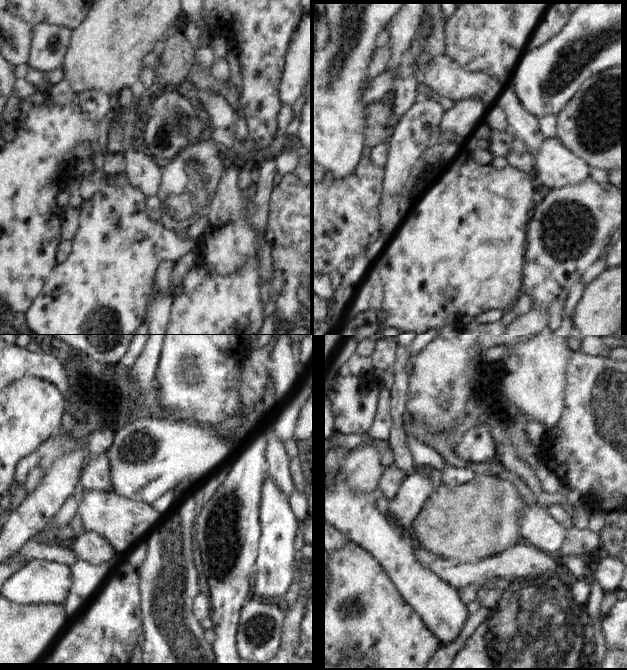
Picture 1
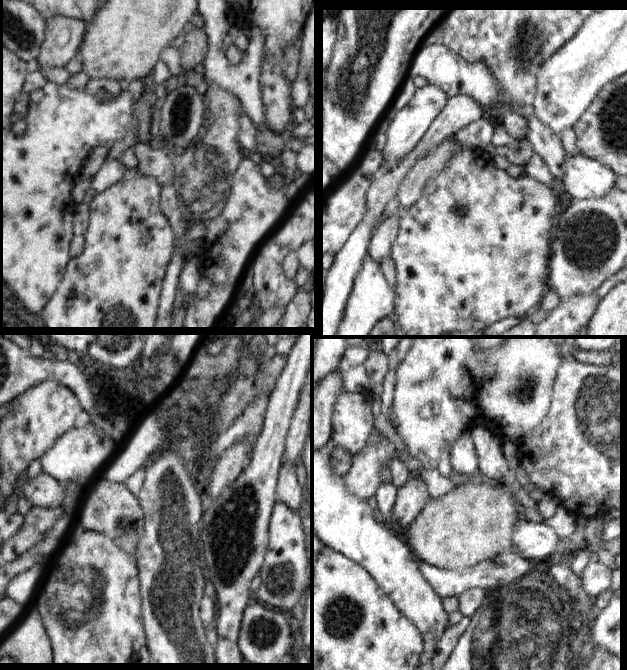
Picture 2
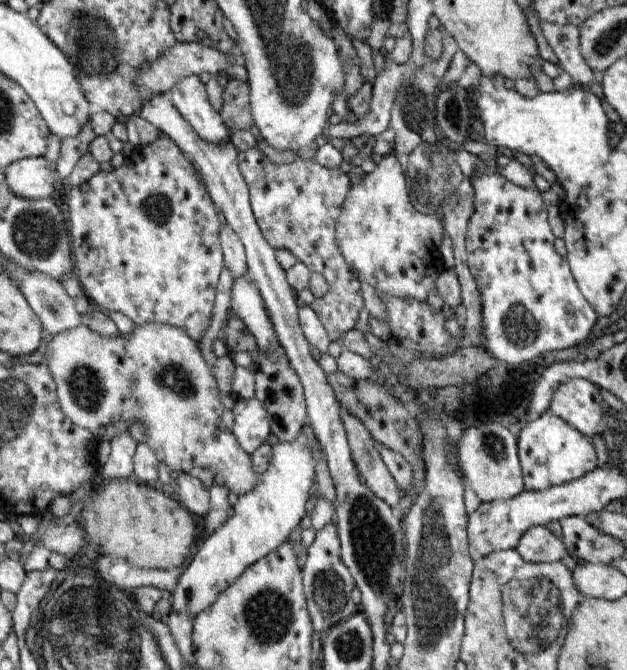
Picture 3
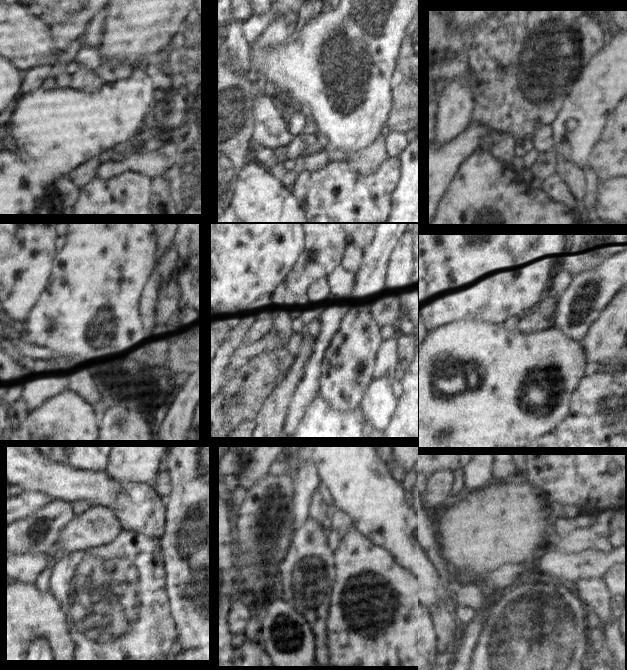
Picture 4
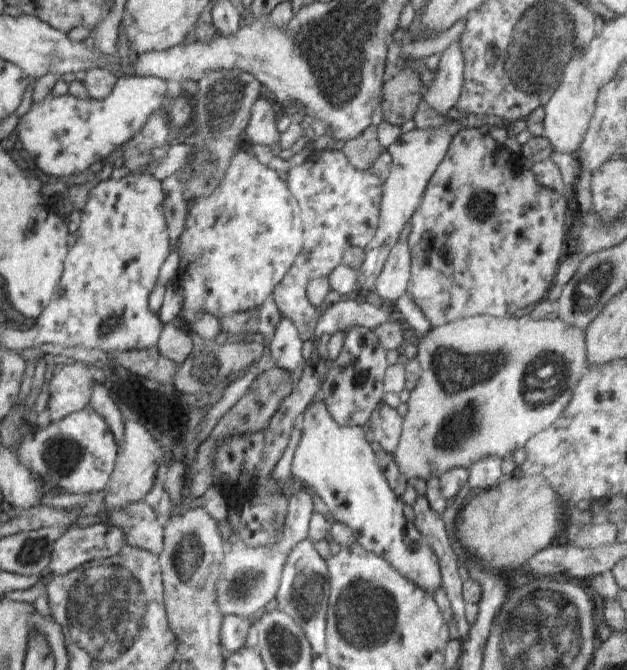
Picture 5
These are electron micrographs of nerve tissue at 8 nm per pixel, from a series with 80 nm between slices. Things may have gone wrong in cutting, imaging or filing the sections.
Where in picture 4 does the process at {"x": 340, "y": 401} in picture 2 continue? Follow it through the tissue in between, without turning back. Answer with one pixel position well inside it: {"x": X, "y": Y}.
{"x": 378, "y": 403}

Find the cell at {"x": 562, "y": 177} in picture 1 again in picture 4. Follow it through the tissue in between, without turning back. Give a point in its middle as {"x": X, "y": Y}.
{"x": 619, "y": 198}

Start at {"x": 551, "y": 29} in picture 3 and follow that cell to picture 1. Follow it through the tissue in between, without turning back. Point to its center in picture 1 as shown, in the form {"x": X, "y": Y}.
{"x": 49, "y": 42}

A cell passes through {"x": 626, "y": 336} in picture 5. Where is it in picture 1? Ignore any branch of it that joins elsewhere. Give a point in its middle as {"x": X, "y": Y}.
{"x": 606, "y": 303}

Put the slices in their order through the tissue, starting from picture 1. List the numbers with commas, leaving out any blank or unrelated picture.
1, 2, 3, 4, 5

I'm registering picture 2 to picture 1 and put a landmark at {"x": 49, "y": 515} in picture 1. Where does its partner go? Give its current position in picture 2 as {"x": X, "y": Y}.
{"x": 56, "y": 519}

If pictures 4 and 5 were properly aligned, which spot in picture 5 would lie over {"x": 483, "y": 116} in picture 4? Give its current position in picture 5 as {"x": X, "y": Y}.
{"x": 471, "y": 99}

